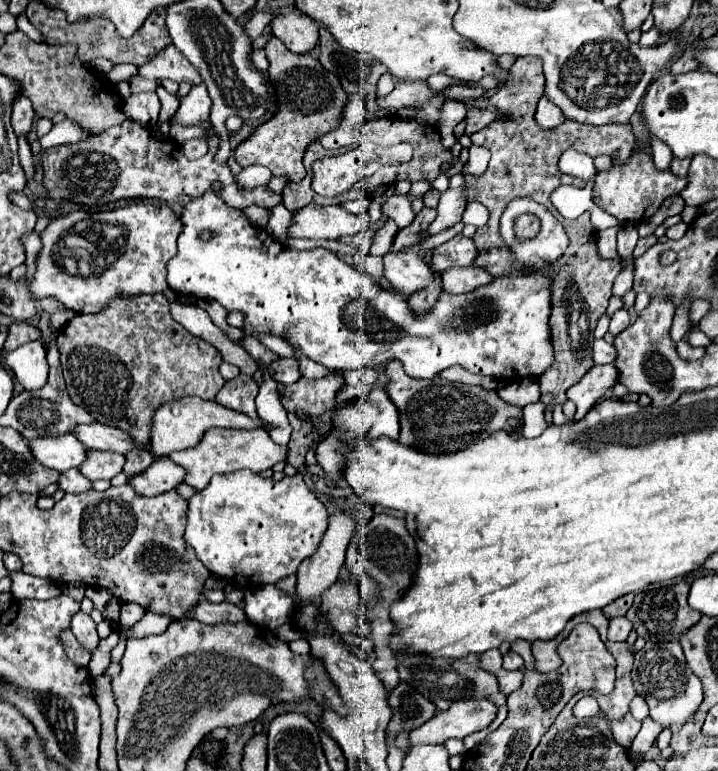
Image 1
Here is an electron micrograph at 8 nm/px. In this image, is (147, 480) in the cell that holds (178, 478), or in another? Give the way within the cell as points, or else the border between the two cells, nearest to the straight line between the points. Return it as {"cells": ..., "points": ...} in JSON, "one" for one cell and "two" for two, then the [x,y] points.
{"cells":"one","points":[[155,476]]}

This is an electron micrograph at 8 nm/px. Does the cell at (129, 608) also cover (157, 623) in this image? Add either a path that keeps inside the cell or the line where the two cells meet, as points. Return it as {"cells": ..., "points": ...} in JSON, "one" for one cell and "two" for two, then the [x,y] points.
{"cells":"two","points":[[120,627],[126,628],[127,626],[132,626],[134,623],[140,621],[140,619],[142,619],[142,617],[147,612]]}

